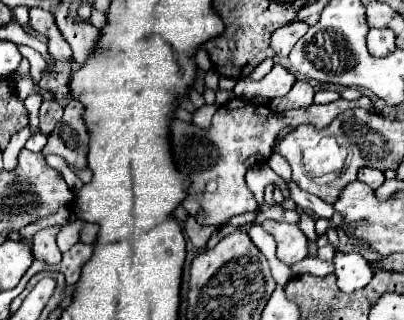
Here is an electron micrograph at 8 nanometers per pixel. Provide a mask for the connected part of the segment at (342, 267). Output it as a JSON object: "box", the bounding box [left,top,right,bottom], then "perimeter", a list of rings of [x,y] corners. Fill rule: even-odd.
{"box":[326,228,373,293],"perimeter":[[[328,228],[326,234],[329,243],[335,247],[333,263],[335,263],[335,275],[339,289],[344,293],[352,293],[361,289],[361,287],[365,287],[373,277],[367,259],[363,259],[359,253],[341,253],[335,228]],[[367,267],[369,267],[369,277],[367,277]]]}

